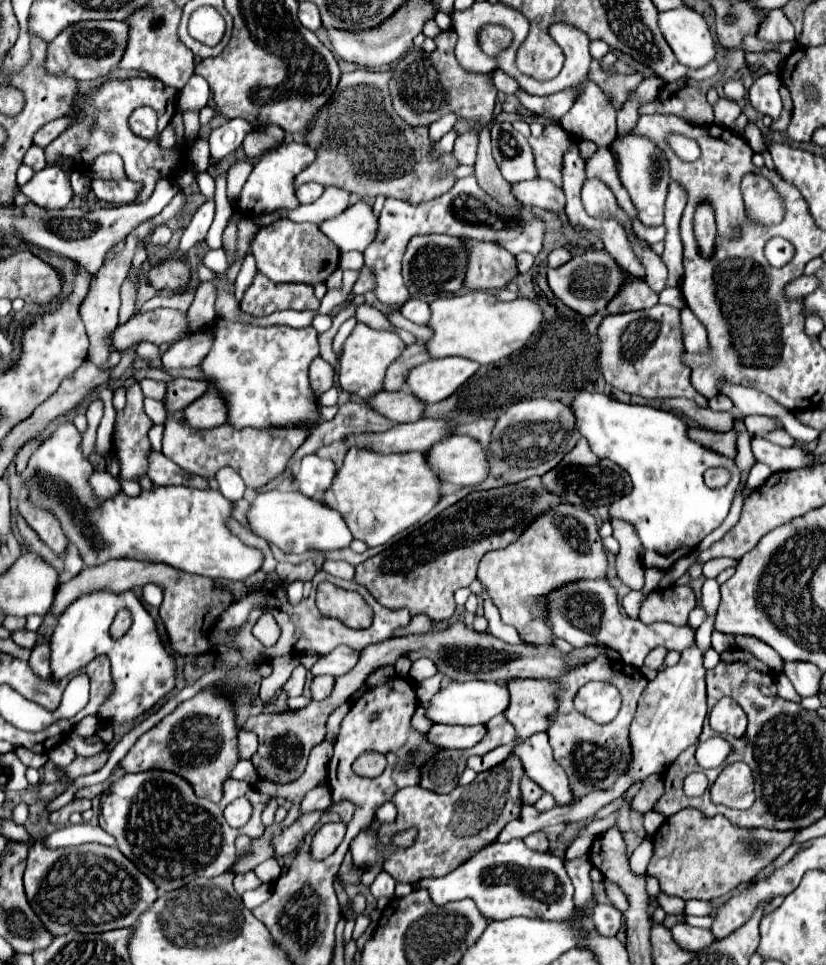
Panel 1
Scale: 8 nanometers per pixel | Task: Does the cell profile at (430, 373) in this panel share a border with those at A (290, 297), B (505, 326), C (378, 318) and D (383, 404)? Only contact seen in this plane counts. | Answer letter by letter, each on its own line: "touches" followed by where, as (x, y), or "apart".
A: apart
B: touches (458, 356)
C: apart
D: touches (414, 395)

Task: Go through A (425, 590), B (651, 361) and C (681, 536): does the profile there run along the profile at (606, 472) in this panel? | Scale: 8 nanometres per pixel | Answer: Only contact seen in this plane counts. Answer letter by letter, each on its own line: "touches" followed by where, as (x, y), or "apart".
A: touches (547, 490)
B: apart
C: touches (615, 463)

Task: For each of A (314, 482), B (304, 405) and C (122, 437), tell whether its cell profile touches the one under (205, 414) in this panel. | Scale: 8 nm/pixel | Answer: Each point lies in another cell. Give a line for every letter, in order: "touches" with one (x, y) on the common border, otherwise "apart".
A: apart
B: touches (224, 402)
C: apart

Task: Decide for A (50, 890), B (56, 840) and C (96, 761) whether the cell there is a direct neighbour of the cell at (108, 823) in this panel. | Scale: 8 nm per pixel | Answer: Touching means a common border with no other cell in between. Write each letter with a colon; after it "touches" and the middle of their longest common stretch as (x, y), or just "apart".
A: touches (138, 869)
B: touches (108, 833)
C: apart

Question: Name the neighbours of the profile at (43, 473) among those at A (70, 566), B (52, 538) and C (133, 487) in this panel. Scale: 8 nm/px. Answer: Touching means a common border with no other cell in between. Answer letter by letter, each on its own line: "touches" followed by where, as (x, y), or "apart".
A: touches (78, 553)
B: touches (52, 514)
C: touches (130, 495)

